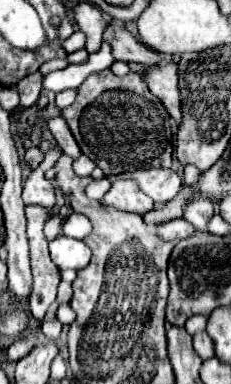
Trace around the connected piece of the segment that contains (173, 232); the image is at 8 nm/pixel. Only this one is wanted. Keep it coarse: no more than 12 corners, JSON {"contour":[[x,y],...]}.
{"contour":[[183,218],[159,224],[163,240],[183,240],[195,230]]}

